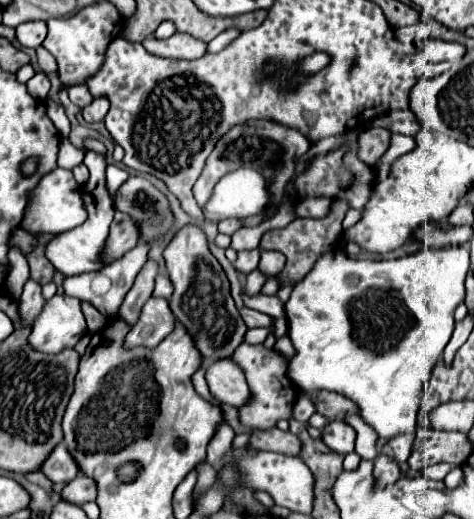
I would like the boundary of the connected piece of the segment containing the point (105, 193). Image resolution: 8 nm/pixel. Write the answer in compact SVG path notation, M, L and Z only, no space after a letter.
M85 151L83 163L91 171L89 181L81 187L81 197L83 197L83 203L85 203L85 209L87 209L89 217L87 217L87 221L83 225L79 225L75 229L69 229L65 233L55 235L47 243L47 247L45 247L47 259L63 275L81 275L81 273L87 273L87 271L101 269L101 257L99 257L99 253L101 253L101 249L105 245L105 239L109 235L109 225L111 225L113 213L115 213L113 199L111 199L111 193L109 193L107 183L105 183L105 167L107 167L105 157L103 155L97 155L95 151Z

